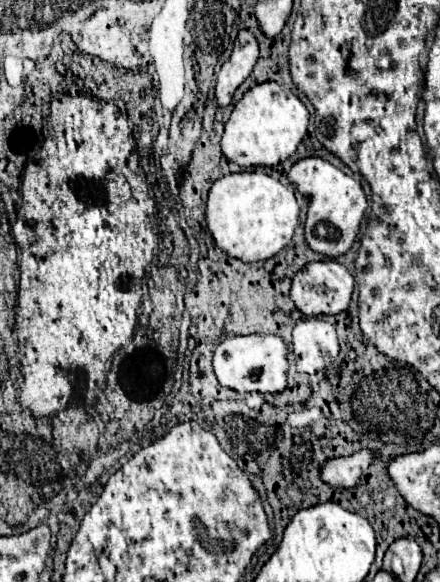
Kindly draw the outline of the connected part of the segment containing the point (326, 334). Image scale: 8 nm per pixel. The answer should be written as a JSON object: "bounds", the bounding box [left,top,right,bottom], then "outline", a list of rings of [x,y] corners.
{"bounds":[293,317,339,373],"outline":[[[317,317],[299,321],[293,329],[293,353],[297,357],[297,371],[317,373],[325,369],[339,355],[335,327]]]}

